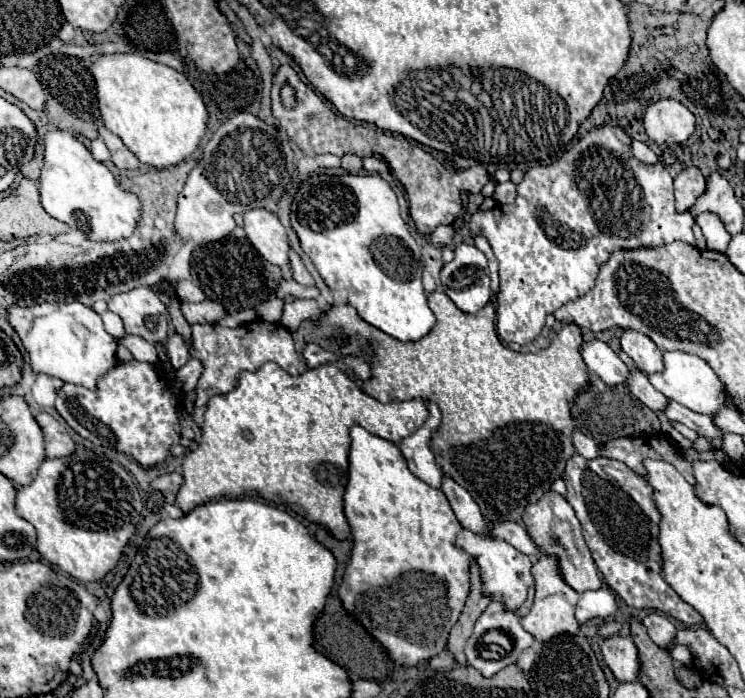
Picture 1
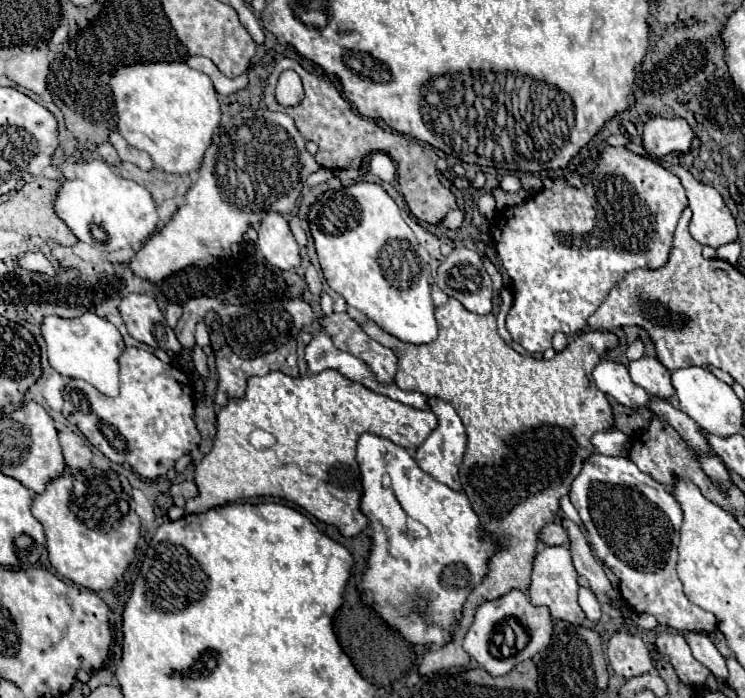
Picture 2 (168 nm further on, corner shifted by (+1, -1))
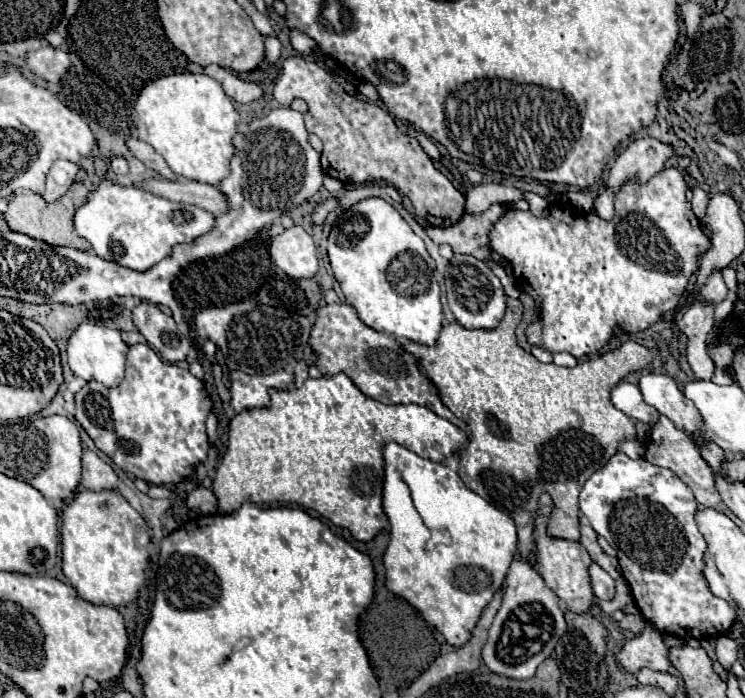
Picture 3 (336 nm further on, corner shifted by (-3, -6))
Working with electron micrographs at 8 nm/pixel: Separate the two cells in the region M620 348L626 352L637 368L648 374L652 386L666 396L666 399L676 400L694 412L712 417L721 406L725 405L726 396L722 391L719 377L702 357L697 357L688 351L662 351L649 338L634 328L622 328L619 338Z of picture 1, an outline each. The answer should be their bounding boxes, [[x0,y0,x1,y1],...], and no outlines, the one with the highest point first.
[[619,328,664,374],[648,351,726,417]]

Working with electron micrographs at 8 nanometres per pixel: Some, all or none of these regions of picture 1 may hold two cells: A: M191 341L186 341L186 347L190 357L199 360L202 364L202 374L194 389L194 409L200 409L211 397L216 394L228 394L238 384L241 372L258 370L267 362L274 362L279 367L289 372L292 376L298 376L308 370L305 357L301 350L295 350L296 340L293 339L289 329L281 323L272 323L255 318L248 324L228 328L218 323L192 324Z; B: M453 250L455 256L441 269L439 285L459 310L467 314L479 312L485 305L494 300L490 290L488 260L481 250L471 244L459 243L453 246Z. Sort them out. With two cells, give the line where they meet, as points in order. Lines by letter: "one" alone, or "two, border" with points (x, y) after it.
A: one
B: one

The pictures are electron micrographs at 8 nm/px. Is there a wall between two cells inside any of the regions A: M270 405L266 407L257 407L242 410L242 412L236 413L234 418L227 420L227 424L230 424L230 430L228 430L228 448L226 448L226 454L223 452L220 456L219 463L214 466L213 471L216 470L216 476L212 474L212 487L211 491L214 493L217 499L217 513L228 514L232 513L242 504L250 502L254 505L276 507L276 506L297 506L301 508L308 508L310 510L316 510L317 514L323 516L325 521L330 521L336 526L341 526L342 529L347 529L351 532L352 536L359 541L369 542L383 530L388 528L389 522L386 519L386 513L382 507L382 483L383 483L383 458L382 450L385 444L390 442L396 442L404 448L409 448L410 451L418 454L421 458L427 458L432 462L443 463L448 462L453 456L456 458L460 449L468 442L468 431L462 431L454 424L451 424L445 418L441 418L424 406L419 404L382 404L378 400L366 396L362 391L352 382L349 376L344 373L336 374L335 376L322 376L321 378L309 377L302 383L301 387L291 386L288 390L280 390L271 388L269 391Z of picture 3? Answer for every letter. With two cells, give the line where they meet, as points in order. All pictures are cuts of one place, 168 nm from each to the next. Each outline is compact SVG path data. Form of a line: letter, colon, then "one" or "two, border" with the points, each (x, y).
A: one

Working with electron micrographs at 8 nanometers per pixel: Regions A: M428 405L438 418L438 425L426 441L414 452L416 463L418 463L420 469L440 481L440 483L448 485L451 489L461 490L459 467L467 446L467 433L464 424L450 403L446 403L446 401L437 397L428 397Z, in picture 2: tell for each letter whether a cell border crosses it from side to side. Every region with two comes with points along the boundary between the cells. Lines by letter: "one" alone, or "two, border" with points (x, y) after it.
A: one

